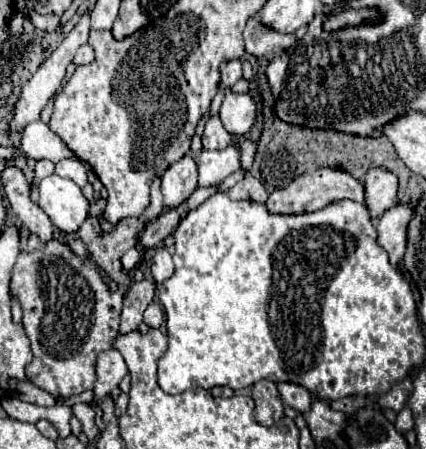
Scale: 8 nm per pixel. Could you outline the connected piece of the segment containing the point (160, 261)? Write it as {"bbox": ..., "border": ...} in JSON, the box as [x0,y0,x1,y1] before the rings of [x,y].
{"bbox":[151,246,173,284],"border":[[[165,246],[157,248],[157,252],[153,256],[153,264],[151,264],[151,274],[157,284],[161,284],[163,280],[173,276],[173,260],[171,260],[171,254],[167,252]]]}

